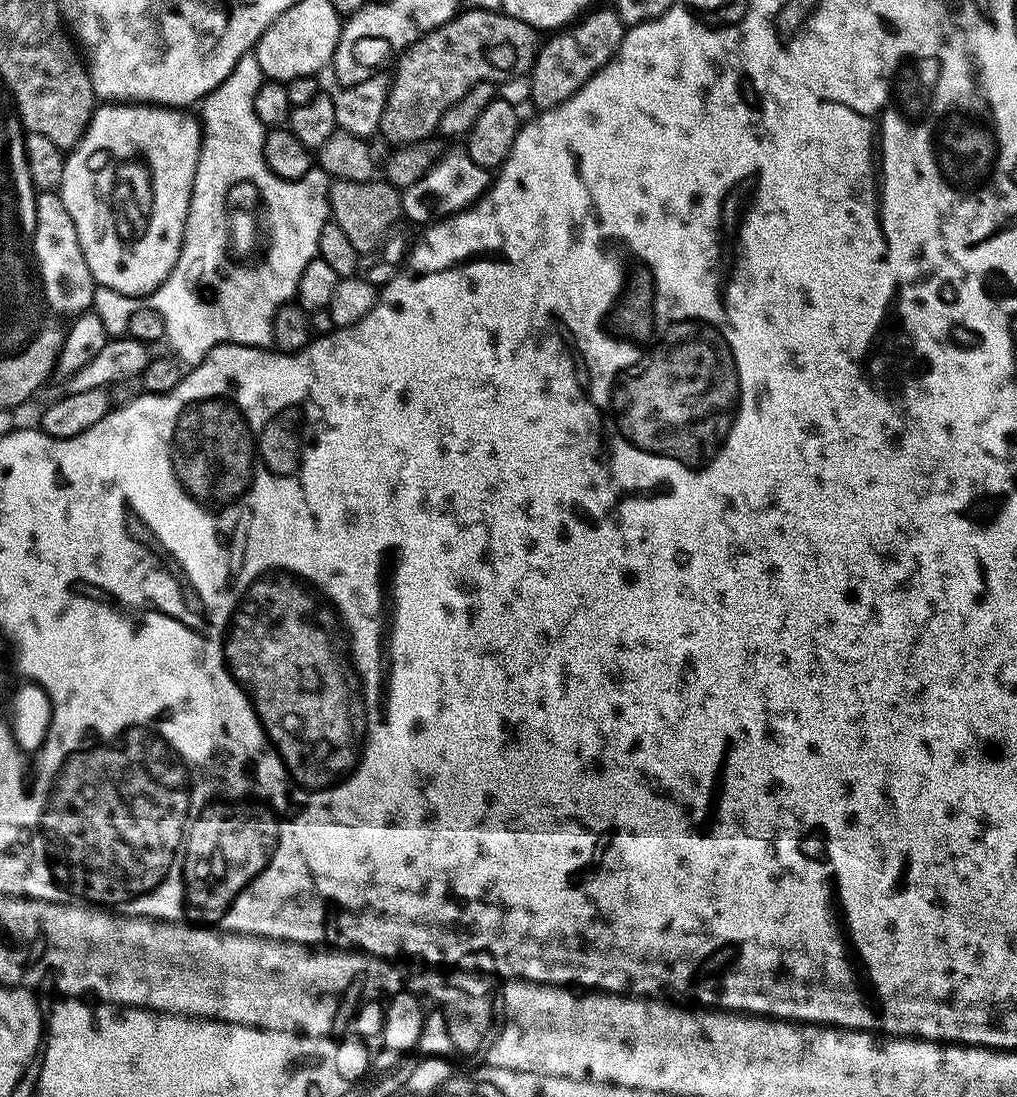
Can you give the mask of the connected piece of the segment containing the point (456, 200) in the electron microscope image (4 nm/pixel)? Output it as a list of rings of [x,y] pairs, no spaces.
[[[448,150],[422,179],[414,182],[414,186],[403,189],[402,212],[405,217],[409,216],[414,223],[424,226],[433,218],[455,216],[465,208],[472,207],[488,191],[489,187],[489,169],[478,166],[478,162],[474,162],[468,157],[467,151],[452,152],[452,150]]]

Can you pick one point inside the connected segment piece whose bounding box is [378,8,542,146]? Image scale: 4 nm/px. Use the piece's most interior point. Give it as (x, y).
(472, 47)

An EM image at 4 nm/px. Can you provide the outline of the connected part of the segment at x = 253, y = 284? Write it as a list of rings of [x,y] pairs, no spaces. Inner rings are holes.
[[[255,54],[238,58],[234,70],[230,70],[228,77],[204,97],[204,109],[198,112],[202,121],[200,153],[188,217],[184,223],[184,241],[180,247],[180,257],[163,286],[155,288],[150,294],[150,306],[164,323],[166,344],[173,348],[171,351],[175,359],[184,366],[202,363],[206,354],[210,354],[210,350],[214,350],[220,344],[248,344],[251,348],[268,348],[272,344],[274,314],[283,304],[289,303],[295,297],[298,278],[302,278],[302,270],[306,270],[306,266],[310,266],[310,262],[317,259],[318,234],[322,234],[322,226],[330,220],[330,178],[325,172],[313,170],[297,180],[283,180],[272,173],[270,166],[266,166],[266,129],[262,122],[258,122],[258,114],[254,114],[254,94],[258,94],[258,86],[264,83],[265,79],[262,66],[258,66]],[[242,176],[251,176],[264,191],[264,216],[254,218],[252,234],[256,234],[257,246],[261,249],[268,248],[268,257],[257,268],[235,264],[232,261],[233,253],[230,251],[230,192],[234,190],[234,180]]]

